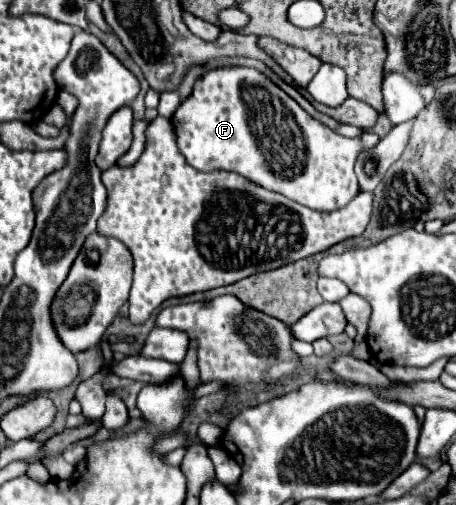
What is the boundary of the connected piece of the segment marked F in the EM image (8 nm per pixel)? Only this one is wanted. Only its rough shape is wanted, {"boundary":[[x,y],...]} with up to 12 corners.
{"boundary":[[204,74],[172,124],[196,170],[320,212],[356,156],[264,74]]}

